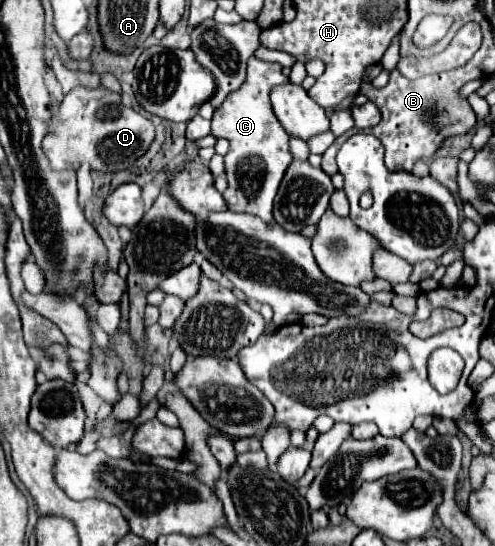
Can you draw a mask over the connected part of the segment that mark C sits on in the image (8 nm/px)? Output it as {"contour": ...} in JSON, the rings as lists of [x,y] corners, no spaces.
{"contour":[[[251,56],[247,62],[247,80],[243,82],[243,88],[231,92],[231,96],[227,96],[213,116],[211,134],[229,140],[229,152],[225,154],[225,174],[229,186],[223,192],[223,198],[229,210],[255,214],[263,222],[273,222],[273,198],[287,166],[293,160],[289,152],[289,136],[275,118],[269,100],[271,88],[285,82],[289,82],[289,78],[283,76],[281,64]]]}

